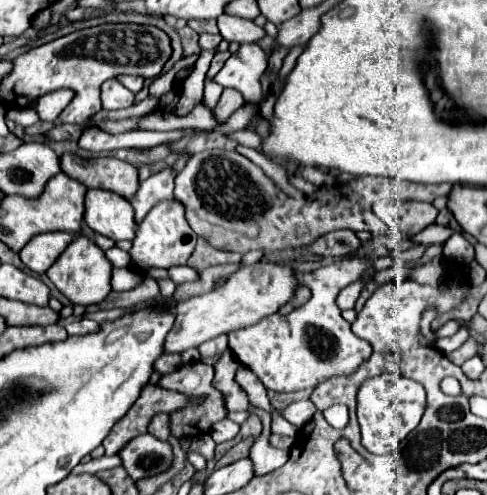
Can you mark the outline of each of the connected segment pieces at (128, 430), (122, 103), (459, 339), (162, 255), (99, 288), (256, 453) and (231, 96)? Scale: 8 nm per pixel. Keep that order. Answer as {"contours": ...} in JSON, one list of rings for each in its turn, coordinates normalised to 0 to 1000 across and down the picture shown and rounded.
{"contours":[[[[308,774],[304,782],[296,782],[296,790],[287,794],[287,806],[271,818],[263,838],[246,846],[246,855],[238,855],[222,887],[214,887],[209,899],[218,907],[218,919],[242,919],[267,887],[304,875],[304,859],[320,834],[370,830],[370,826],[407,818],[419,806],[423,806],[419,798],[415,802],[378,798],[366,790],[345,790],[320,774]]],[[[222,160],[209,172],[209,220],[255,220],[275,208],[275,188],[242,160]]],[[[949,661],[936,677],[928,677],[928,681],[912,681],[912,685],[899,685],[895,689],[895,705],[903,705],[908,713],[928,713],[928,709],[936,709],[957,685],[965,681],[965,673],[957,669],[957,661]]],[[[337,402],[308,422],[308,430],[283,451],[279,483],[271,487],[267,519],[271,531],[296,552],[300,539],[333,539],[345,543],[349,535],[378,535],[398,507],[402,471],[390,463],[378,438],[378,414],[366,402]]],[[[160,475],[140,499],[136,507],[119,519],[119,527],[94,547],[99,564],[115,576],[115,584],[140,600],[144,612],[156,612],[156,616],[189,616],[189,612],[205,612],[214,608],[226,588],[230,588],[230,531],[218,523],[214,507],[193,491],[185,487],[181,479],[172,475]]],[[[554,863],[538,871],[538,879],[526,887],[526,895],[513,907],[513,927],[522,931],[522,952],[526,960],[542,960],[554,956],[571,943],[579,943],[591,931],[591,915],[563,907],[554,899]]],[[[468,176],[468,180],[460,180],[460,188],[456,188],[452,204],[444,208],[444,216],[435,220],[435,232],[439,232],[439,240],[444,240],[448,248],[460,248],[460,244],[468,244],[468,236],[472,236],[480,224],[489,224],[501,208],[505,208],[505,204],[501,204],[501,196],[493,192],[493,184]]]]}

